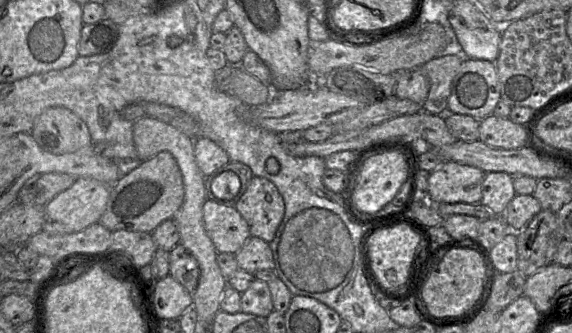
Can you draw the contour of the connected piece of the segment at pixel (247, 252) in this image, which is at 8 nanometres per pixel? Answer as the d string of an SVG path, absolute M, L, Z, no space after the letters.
M251 236L244 246L235 254L239 269L248 273L258 270L273 270L274 260L270 243Z

